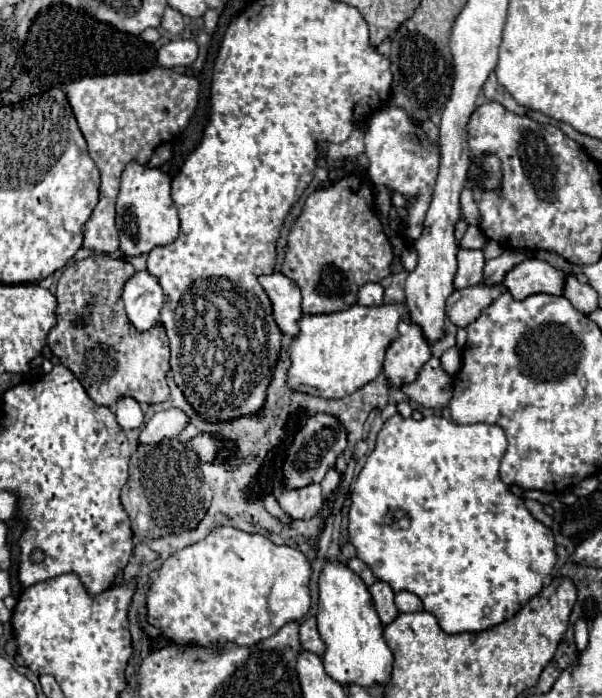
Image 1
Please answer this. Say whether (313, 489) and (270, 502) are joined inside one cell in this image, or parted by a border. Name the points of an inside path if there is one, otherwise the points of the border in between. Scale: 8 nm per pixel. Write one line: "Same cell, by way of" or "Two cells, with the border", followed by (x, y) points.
Two cells, with the border (276, 495), (280, 508), (293, 520)

